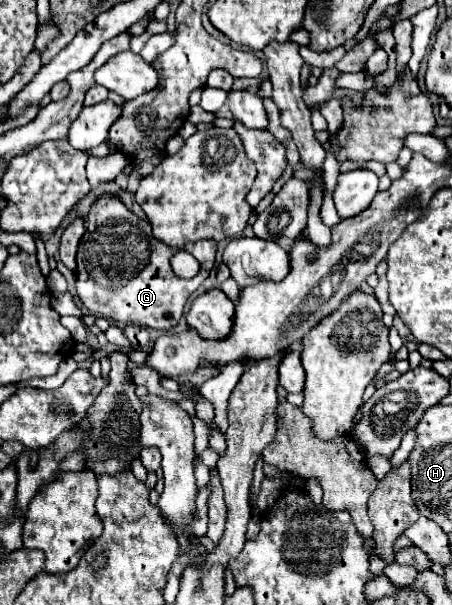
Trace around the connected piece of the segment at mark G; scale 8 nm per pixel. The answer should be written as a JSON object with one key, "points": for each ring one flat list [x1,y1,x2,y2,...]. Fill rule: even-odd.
{"points":[[105,194,91,204,87,228,77,248,75,270,77,296,91,314,105,316,121,324,133,322,155,330,171,330,173,326,177,326,187,298,201,286,201,282,209,276,213,268,217,244,213,240,185,244,185,250,199,260,201,270,195,278,181,280,173,274,169,266,169,260,177,252,177,248,161,244,149,232,149,224,127,210,119,196],[89,266,95,266,95,270,101,270,99,266,107,266,103,270,111,270,113,274,95,274],[95,280,103,284,99,284,99,288,91,288,91,282]]}

